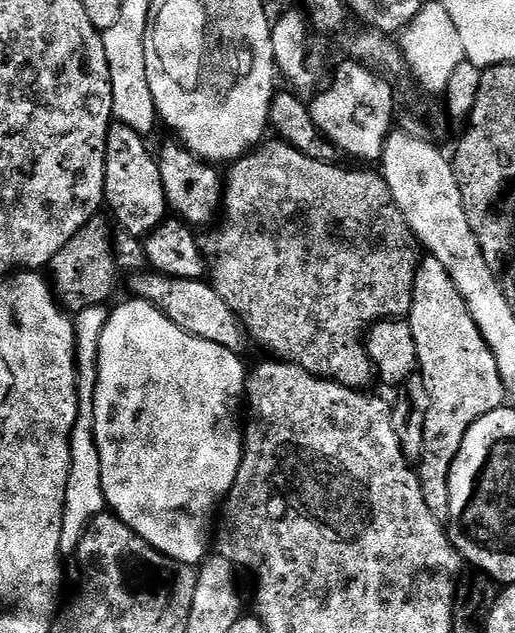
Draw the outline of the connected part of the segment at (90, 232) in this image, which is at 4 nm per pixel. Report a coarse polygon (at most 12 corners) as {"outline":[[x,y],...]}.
{"outline":[[93,217],[51,260],[68,313],[104,307],[121,278],[112,221]]}

